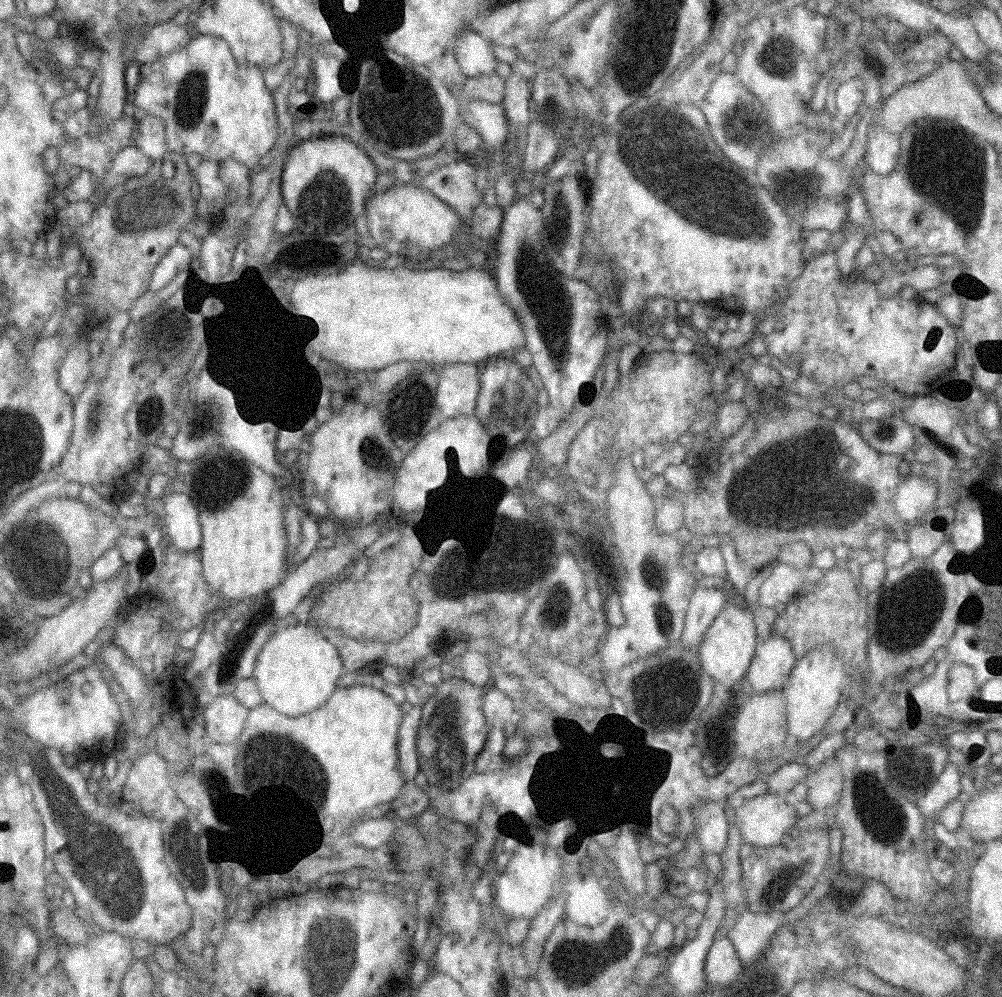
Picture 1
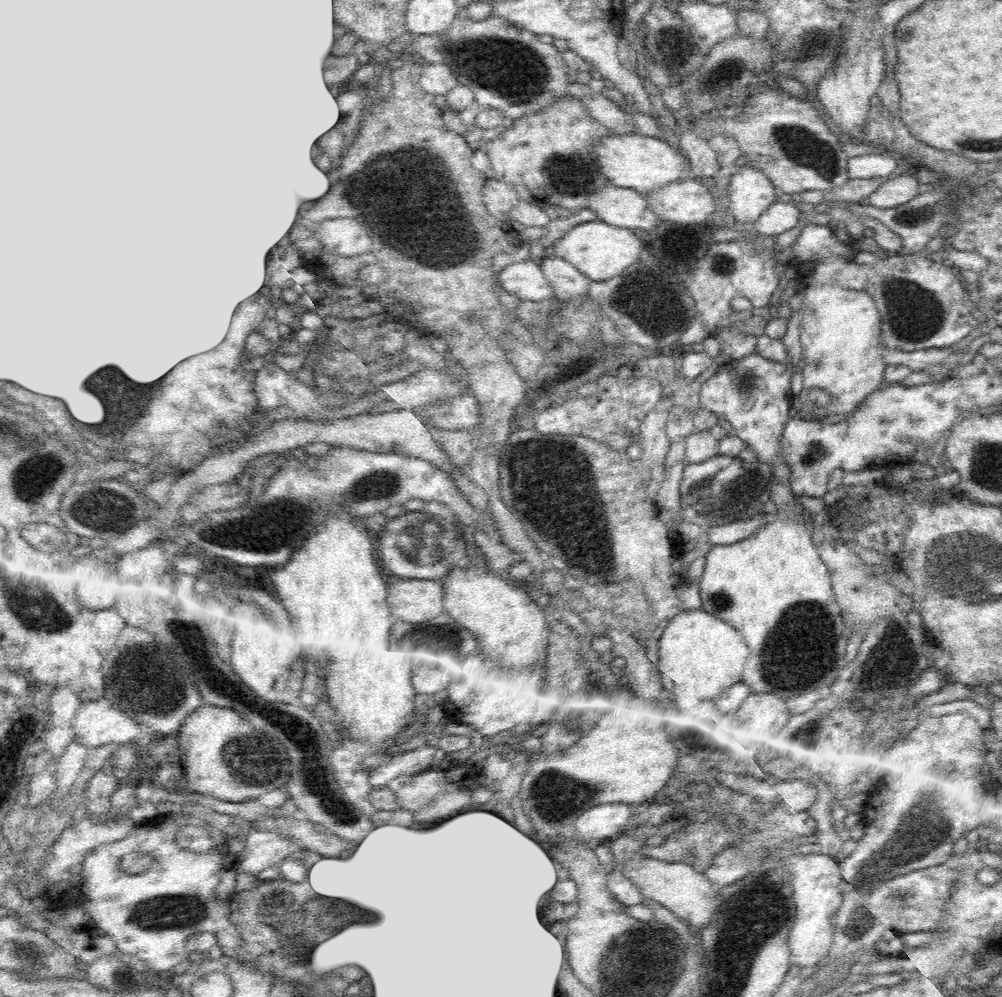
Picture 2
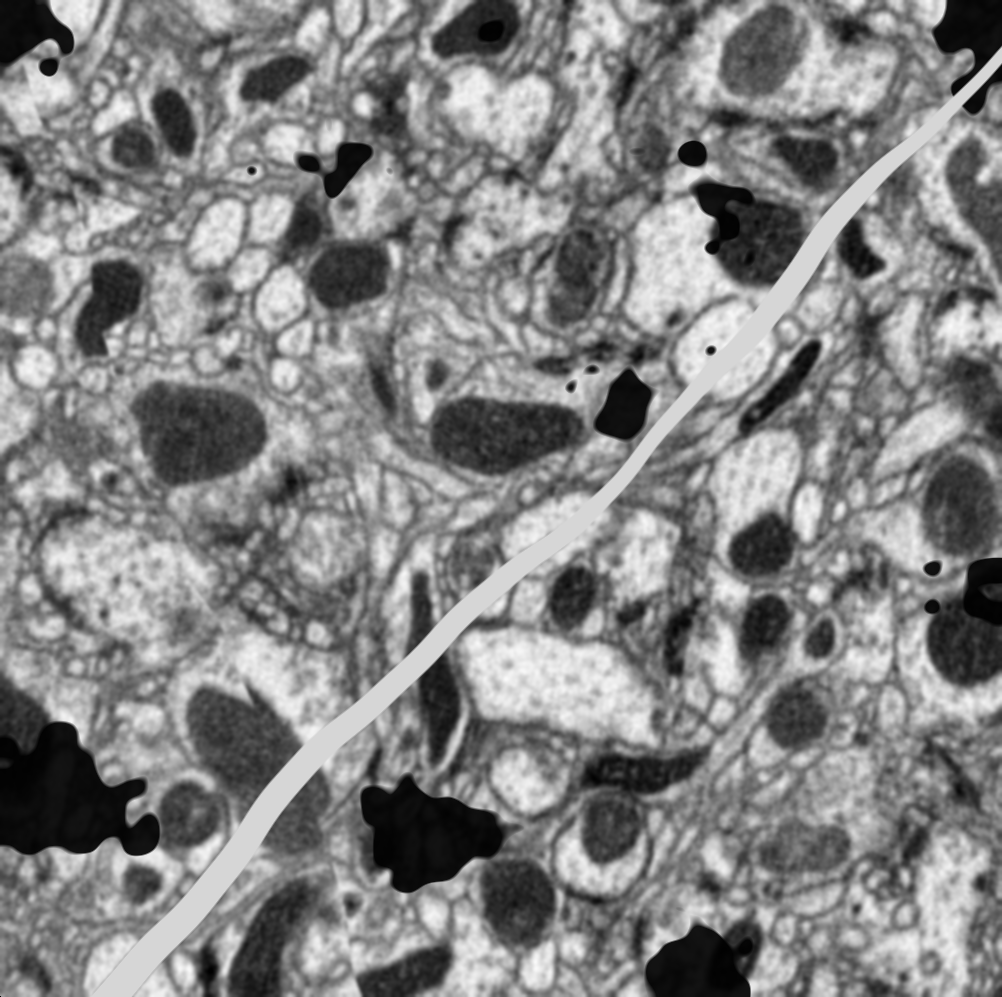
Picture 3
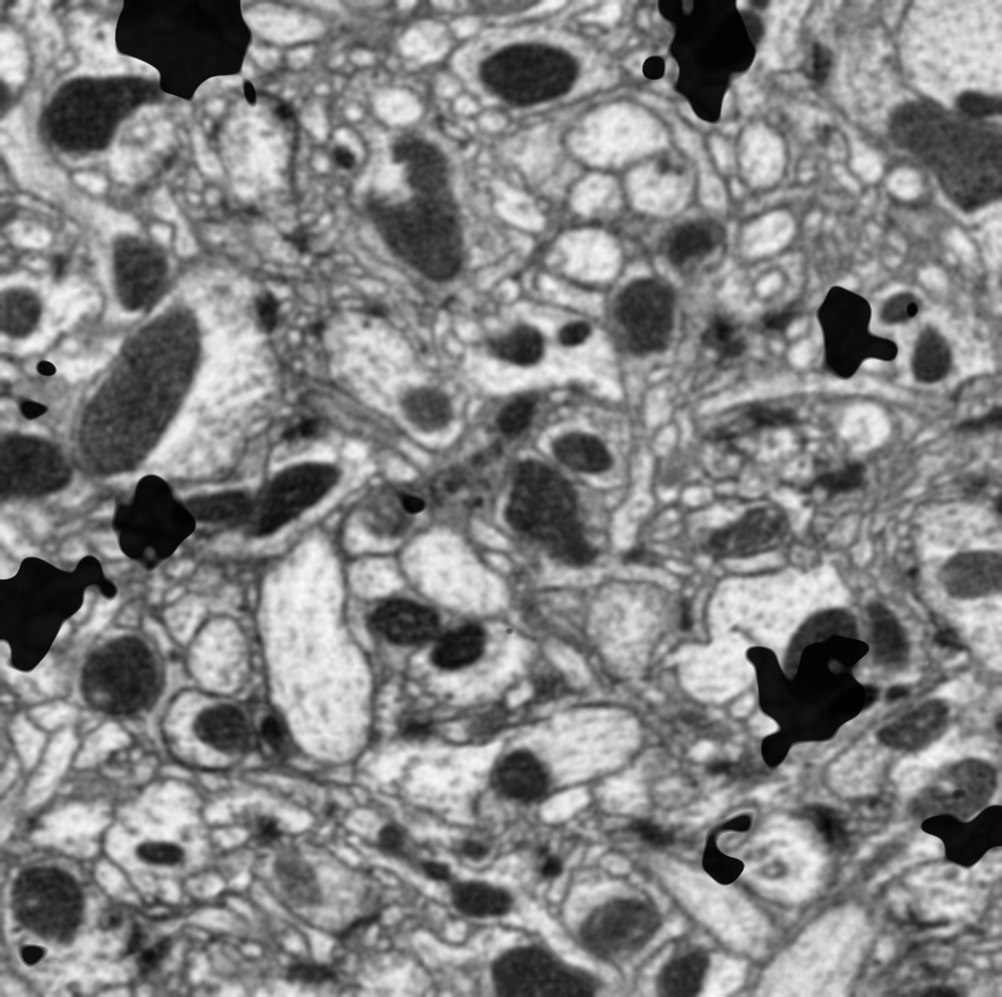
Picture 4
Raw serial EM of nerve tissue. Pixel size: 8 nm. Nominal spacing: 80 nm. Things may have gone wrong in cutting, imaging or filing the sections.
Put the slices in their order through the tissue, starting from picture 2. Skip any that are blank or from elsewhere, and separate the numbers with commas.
2, 3, 1, 4

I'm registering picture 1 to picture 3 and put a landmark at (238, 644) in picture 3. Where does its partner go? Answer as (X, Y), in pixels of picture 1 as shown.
(735, 279)

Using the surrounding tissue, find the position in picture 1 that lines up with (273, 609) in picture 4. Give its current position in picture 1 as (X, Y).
(447, 284)

